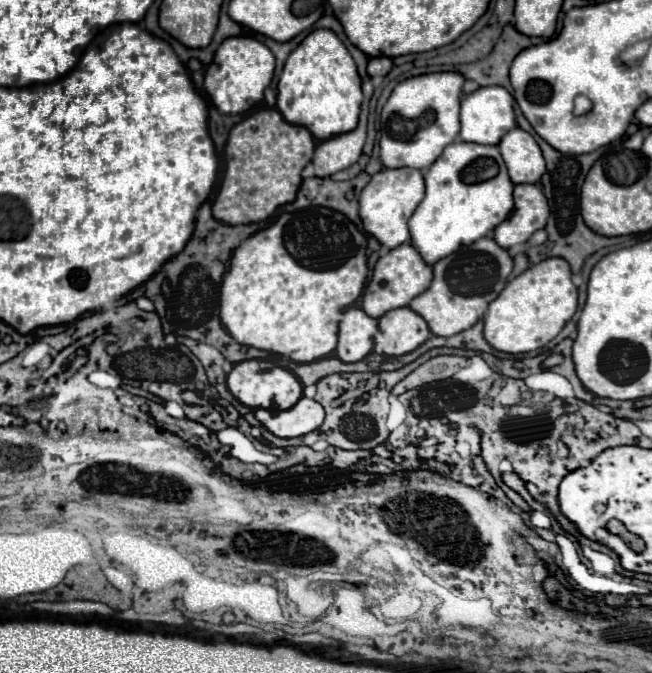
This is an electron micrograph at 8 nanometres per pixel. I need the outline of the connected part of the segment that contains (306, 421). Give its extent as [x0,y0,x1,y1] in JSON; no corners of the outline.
[254,398,324,438]

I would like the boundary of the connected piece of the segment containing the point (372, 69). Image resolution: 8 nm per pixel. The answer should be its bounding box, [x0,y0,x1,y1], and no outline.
[368,58,392,76]

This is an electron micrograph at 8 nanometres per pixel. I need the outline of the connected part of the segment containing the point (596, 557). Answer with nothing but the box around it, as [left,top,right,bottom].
[582,548,614,576]

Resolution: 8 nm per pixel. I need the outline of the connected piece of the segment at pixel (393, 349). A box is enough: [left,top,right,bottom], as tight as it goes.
[374,308,430,356]

